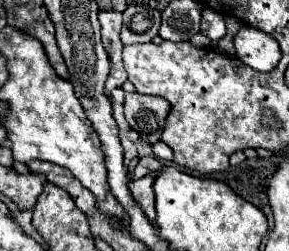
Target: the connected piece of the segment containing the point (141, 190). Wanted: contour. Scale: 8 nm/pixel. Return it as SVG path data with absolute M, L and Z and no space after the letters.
M148 174L140 180L132 180L130 182L130 192L134 196L134 200L140 204L142 212L146 214L146 218L150 220L150 224L154 224L156 220L156 208L154 208L154 190L152 190L152 182L154 182L156 174Z

